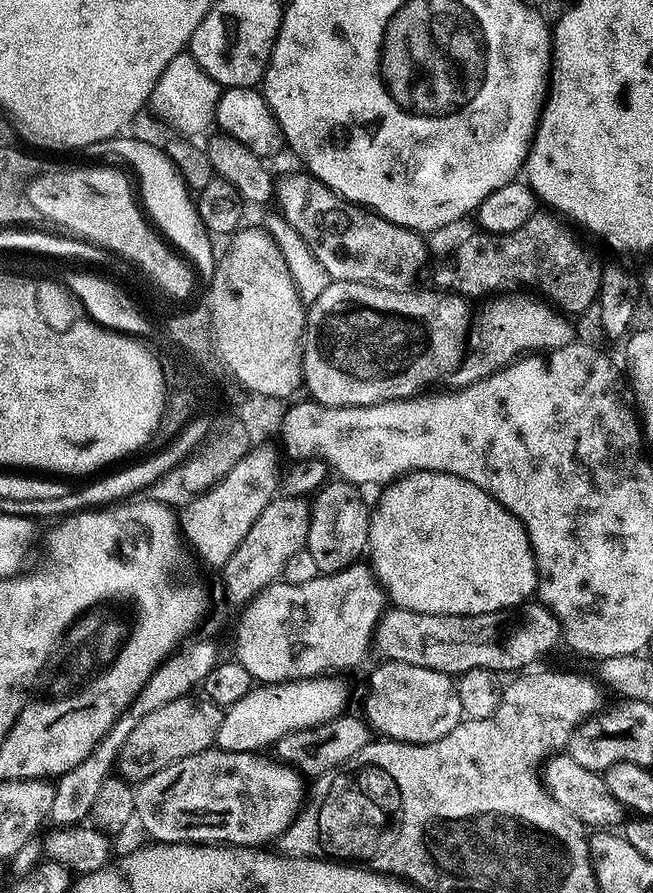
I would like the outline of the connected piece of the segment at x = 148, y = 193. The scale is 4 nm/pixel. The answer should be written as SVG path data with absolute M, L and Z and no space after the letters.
M121 134L102 141L98 146L99 151L109 152L110 155L125 160L136 171L134 180L138 185L138 196L149 221L155 225L161 237L177 253L187 257L191 267L199 275L201 272L204 278L211 277L216 271L218 256L217 253L212 253L213 237L209 236L200 220L200 215L196 213L193 193L188 191L184 179L178 174L178 170L170 162L170 158L164 153L159 143L151 144L148 140L135 140L134 137L128 135Z

